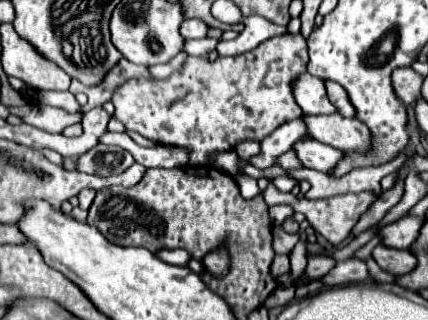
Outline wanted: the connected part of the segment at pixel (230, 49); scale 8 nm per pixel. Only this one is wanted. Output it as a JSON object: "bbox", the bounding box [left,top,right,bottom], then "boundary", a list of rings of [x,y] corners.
{"bbox":[218,17,286,55],"boundary":[[[246,17],[244,19],[244,31],[232,39],[232,41],[220,41],[218,43],[218,55],[238,55],[244,51],[250,51],[264,43],[270,37],[286,33],[286,27],[278,27],[274,23],[268,23],[264,17]]]}

